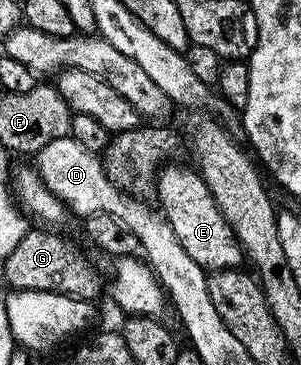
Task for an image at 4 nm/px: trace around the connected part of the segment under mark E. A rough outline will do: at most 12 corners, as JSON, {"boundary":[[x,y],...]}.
{"boundary":[[200,172],[156,173],[159,211],[206,273],[241,268],[241,243]]}

